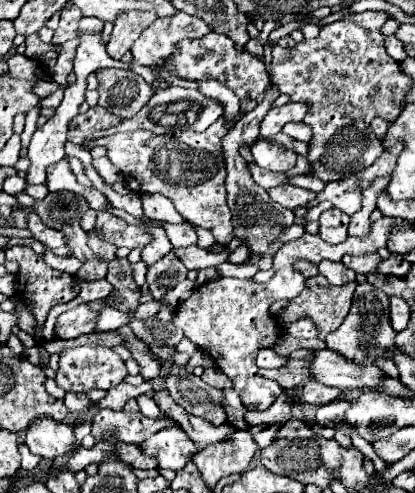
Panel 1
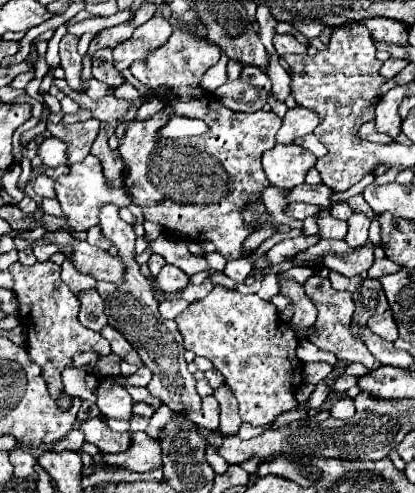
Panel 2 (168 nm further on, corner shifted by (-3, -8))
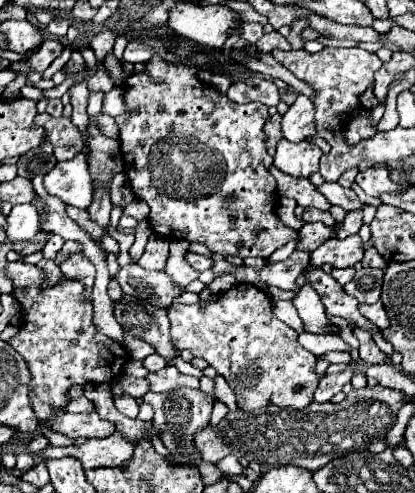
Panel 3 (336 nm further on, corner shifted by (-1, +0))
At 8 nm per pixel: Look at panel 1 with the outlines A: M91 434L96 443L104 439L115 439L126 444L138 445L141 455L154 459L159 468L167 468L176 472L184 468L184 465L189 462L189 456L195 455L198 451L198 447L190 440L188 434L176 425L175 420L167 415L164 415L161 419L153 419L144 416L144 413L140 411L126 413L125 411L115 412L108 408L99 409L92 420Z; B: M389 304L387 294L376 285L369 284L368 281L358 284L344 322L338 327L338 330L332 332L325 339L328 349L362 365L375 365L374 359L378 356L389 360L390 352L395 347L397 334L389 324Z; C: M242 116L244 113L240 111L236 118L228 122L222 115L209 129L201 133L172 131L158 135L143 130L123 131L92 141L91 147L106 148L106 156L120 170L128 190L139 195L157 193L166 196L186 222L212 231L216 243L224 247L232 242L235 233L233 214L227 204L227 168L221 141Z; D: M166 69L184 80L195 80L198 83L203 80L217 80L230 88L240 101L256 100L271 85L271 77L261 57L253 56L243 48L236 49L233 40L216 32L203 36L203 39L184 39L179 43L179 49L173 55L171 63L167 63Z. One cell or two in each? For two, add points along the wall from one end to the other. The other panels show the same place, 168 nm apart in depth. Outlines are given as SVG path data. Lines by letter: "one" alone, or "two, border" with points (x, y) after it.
A: two, border (175, 425), (163, 427), (138, 445)
B: one
C: one
D: one

